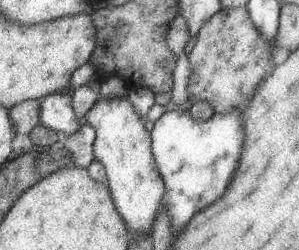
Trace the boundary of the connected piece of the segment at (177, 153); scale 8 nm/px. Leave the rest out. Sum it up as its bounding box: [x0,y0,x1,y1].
[151,107,243,233]

